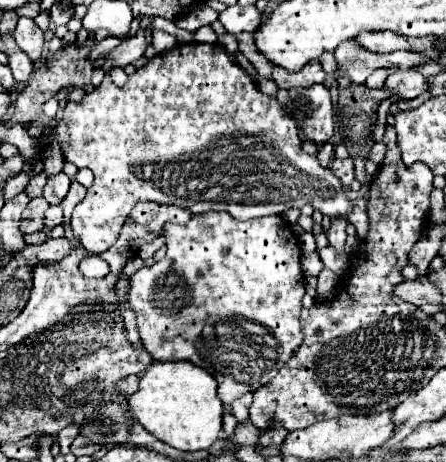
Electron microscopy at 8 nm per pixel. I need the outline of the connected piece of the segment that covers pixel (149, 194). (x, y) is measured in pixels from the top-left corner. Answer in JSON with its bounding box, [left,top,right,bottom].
[61,44,353,252]

